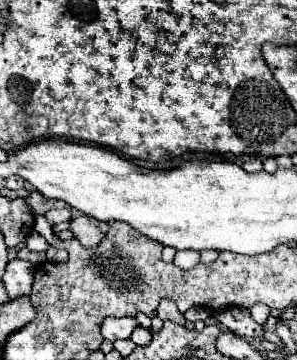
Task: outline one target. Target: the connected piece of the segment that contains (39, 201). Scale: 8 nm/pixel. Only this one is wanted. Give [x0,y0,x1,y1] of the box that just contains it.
[27,192,67,214]

